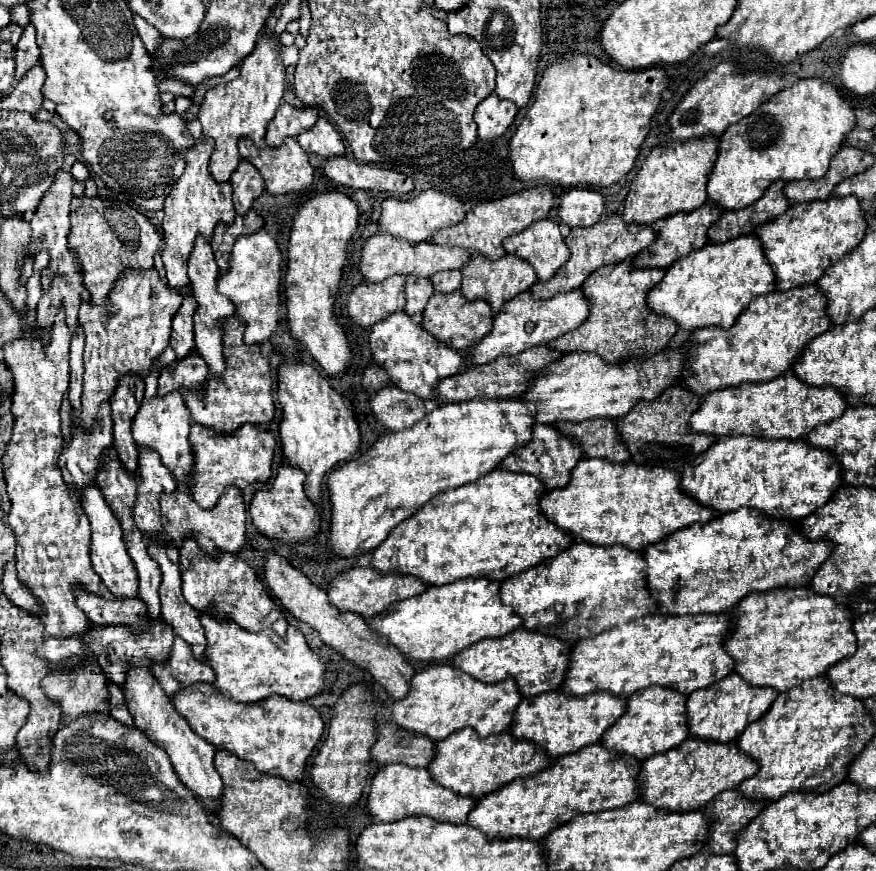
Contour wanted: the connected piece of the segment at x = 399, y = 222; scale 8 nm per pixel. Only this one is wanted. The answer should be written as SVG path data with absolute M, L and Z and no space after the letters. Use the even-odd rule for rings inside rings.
M425 190L415 198L385 198L381 202L381 216L379 216L379 230L389 232L395 238L423 242L429 240L437 228L447 228L461 222L465 216L461 200L443 194L439 190Z

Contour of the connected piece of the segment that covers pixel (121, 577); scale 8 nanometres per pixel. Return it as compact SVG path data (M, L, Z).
M91 482L81 490L81 506L89 518L91 524L91 566L93 570L103 578L103 584L119 598L137 598L137 572L135 566L131 564L131 558L127 554L125 542L123 542L123 532L119 528L119 522L115 520L111 508L107 508L107 502L103 500L103 494L99 492L99 486Z

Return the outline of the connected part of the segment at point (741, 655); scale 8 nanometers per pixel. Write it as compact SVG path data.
M775 588L771 592L751 592L747 600L739 600L729 612L731 630L725 636L723 648L733 658L733 672L753 686L769 686L777 692L787 692L803 680L825 674L837 660L855 652L855 634L851 628L853 616L843 606L827 596L819 596L807 588Z

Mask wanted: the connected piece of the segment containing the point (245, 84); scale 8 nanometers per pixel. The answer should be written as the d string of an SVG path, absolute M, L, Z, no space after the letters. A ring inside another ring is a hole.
M263 32L255 50L239 64L239 76L227 84L219 84L213 90L207 90L205 94L205 100L199 108L199 122L203 126L203 134L215 140L209 170L217 182L227 182L239 164L241 156L237 150L237 140L241 136L247 136L257 146L263 146L265 128L275 116L285 90L285 66L281 52L283 46L279 38L275 38L271 32Z

